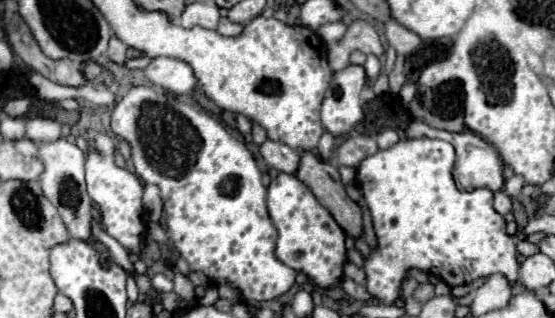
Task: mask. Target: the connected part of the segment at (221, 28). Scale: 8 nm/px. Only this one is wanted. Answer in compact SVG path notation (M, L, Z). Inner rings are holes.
M222 18L222 20L218 22L218 32L220 32L222 36L236 36L236 34L242 32L242 26L230 22L228 18Z

